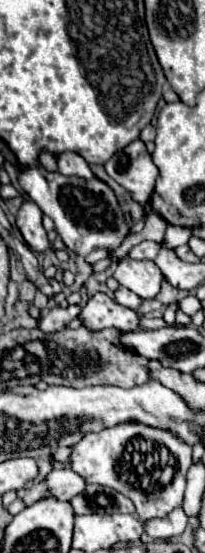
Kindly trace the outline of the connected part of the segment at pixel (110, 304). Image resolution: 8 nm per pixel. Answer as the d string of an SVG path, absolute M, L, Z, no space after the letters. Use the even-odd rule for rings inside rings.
M103 292L93 294L77 318L83 322L85 328L93 332L99 332L103 328L137 330L141 322L141 316L135 310L121 306L115 298Z

